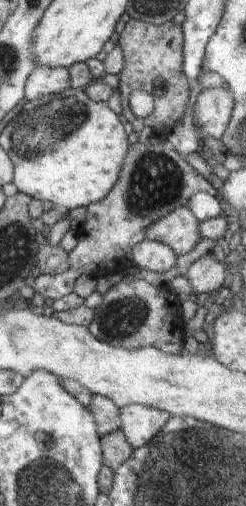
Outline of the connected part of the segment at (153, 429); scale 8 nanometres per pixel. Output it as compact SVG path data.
M132 404L119 410L120 430L134 449L152 441L171 418L166 411L144 405Z

